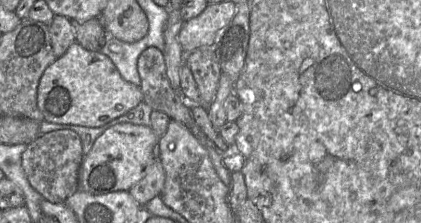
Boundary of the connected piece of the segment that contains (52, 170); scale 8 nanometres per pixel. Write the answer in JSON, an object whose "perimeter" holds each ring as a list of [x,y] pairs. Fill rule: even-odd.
{"perimeter":[[[57,130],[39,135],[22,154],[22,168],[30,185],[46,200],[64,203],[79,190],[79,170],[83,161],[80,136],[71,130]]]}

